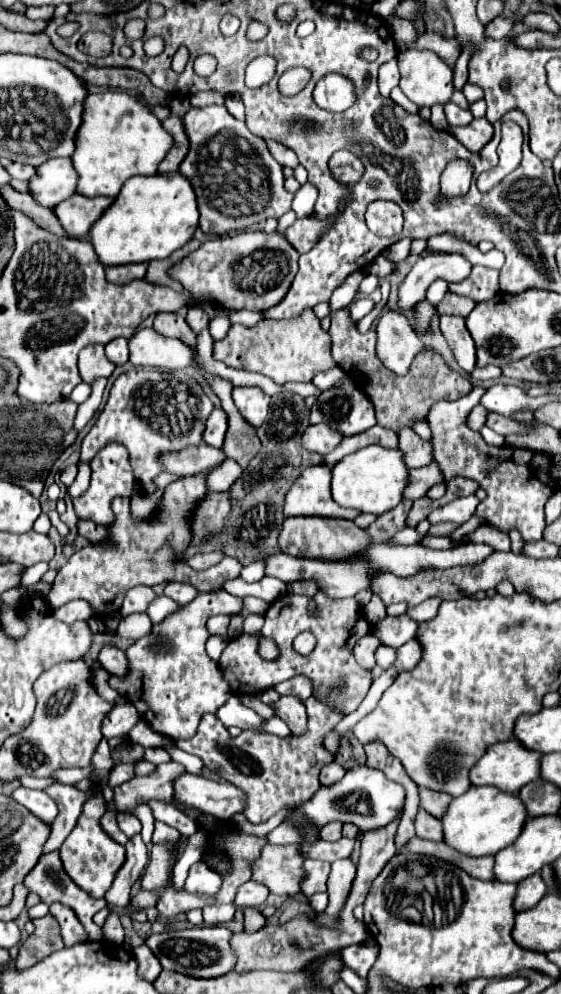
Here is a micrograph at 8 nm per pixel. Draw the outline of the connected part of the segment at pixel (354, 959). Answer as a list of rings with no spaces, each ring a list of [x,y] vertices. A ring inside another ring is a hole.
[[[368,940],[358,946],[346,946],[344,950],[340,950],[344,966],[352,968],[360,978],[368,976],[368,970],[376,962],[376,956],[378,956],[378,946],[374,940]]]

